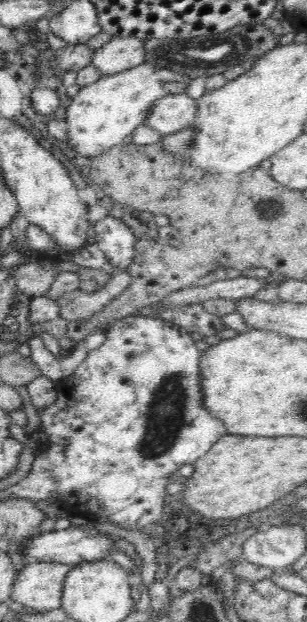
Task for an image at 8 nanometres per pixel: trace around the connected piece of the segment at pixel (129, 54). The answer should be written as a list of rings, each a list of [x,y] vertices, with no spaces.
[[[112,37],[95,50],[92,64],[103,76],[121,73],[144,62],[144,40],[137,37]]]

